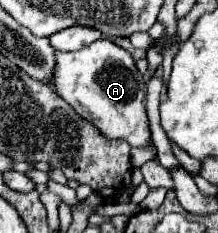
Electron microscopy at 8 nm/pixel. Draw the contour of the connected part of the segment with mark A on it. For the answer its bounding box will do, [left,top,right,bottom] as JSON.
[47,39,151,147]

